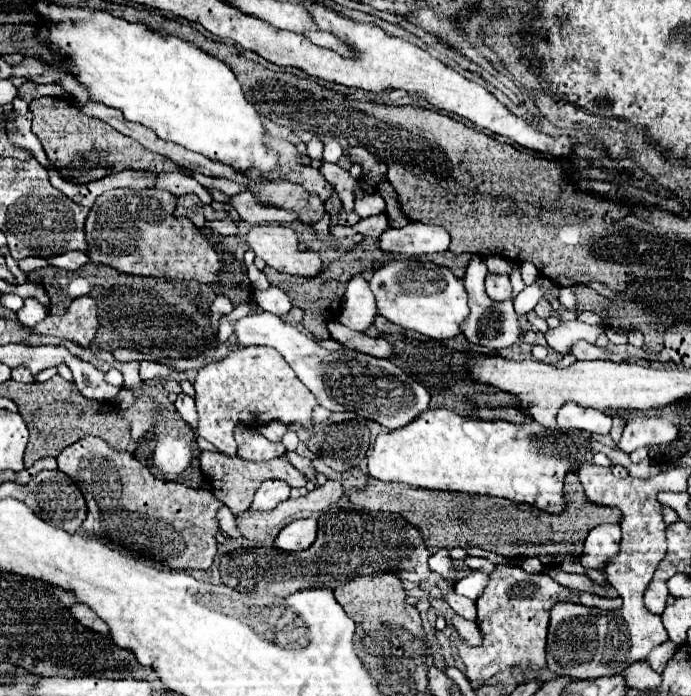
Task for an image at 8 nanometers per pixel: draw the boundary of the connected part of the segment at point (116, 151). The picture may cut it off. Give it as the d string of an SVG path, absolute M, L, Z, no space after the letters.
M38 97L38 99L34 99L30 103L30 111L34 115L34 119L32 119L32 131L40 139L42 147L46 151L48 161L56 167L56 171L60 173L60 177L64 177L66 181L72 181L74 185L86 185L86 183L98 181L98 179L102 179L106 175L120 173L124 169L140 169L140 171L178 171L180 169L168 157L144 149L138 141L132 141L130 137L124 137L122 133L118 133L116 129L112 129L108 123L100 121L98 117L84 115L70 99L62 99L62 97Z

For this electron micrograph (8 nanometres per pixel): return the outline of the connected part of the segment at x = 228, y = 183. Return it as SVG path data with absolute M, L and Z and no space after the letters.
M194 173L194 179L196 179L200 185L204 185L206 188L218 189L229 197L238 195L238 193L242 193L246 190L246 185L243 183L222 178L208 177L206 175L200 175L200 173Z

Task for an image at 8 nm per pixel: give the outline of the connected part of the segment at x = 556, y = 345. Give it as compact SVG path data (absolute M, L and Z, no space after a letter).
M562 321L556 329L546 331L548 347L552 347L556 353L566 355L570 347L574 347L576 341L588 341L594 343L604 333L602 325L586 325L582 321Z

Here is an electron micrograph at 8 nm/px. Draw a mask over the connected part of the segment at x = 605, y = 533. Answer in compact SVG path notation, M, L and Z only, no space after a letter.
M600 525L592 529L586 537L586 547L580 557L582 567L586 569L604 569L604 563L616 555L620 543L620 527L618 525Z

